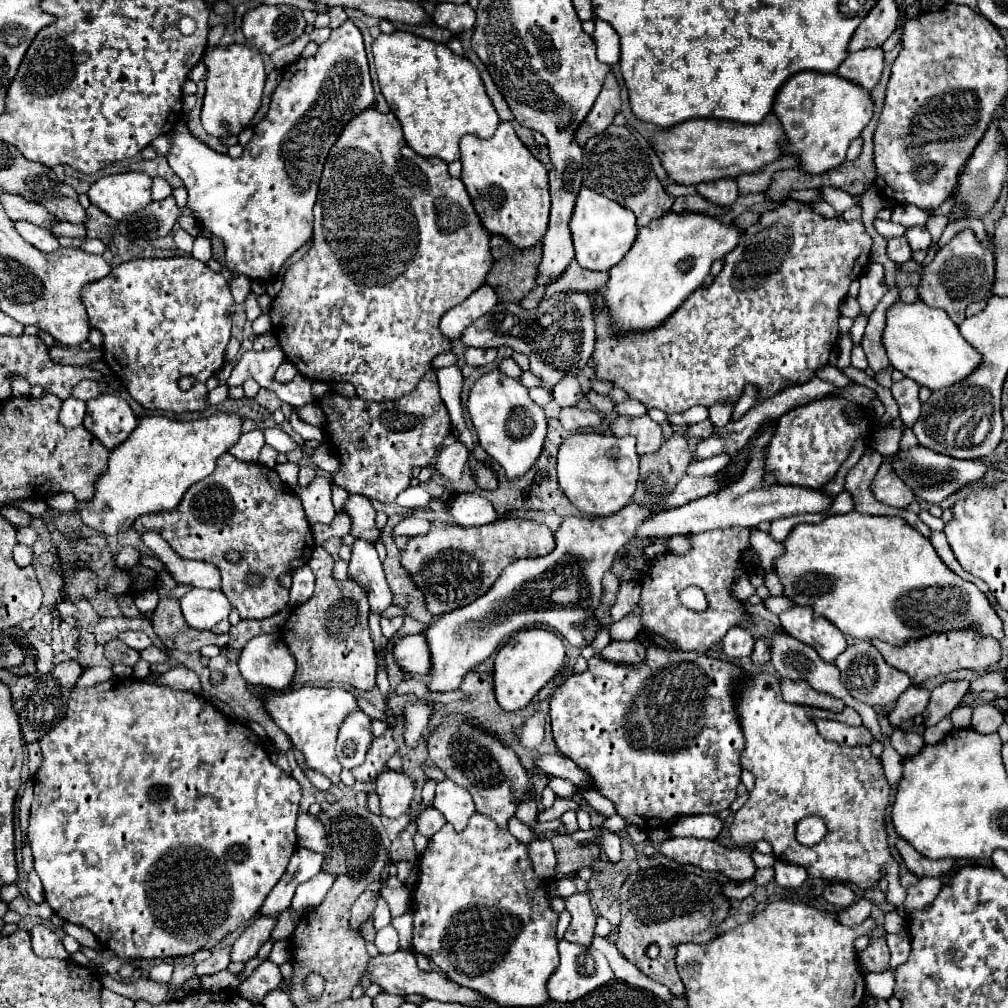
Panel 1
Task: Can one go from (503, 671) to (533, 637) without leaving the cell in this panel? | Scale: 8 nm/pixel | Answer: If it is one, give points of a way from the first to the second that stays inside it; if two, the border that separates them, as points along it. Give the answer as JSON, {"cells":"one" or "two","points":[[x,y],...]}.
{"cells":"one","points":[[522,653]]}

